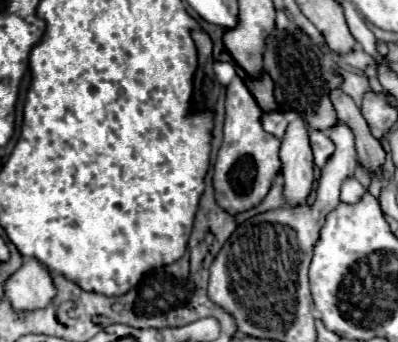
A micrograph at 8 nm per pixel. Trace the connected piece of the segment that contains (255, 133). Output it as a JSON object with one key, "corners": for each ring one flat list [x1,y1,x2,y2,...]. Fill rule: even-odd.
{"corners":[[235,76,227,88,223,144,213,166,213,188,217,204,229,214,241,214,259,206,279,170,279,140,261,128,261,108,245,88,243,80]]}

